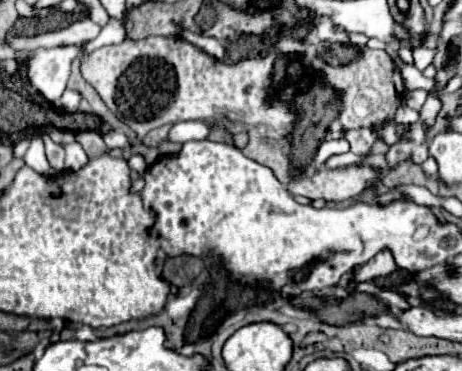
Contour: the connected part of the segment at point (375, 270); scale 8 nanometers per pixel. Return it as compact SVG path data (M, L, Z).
M384 248L384 250L380 250L370 262L366 262L364 266L360 266L360 268L356 270L354 282L370 282L370 280L374 280L374 278L378 278L378 276L388 276L388 274L392 274L396 268L398 268L398 266L396 266L396 262L394 262L394 258L392 258L392 252L390 252L388 248Z

